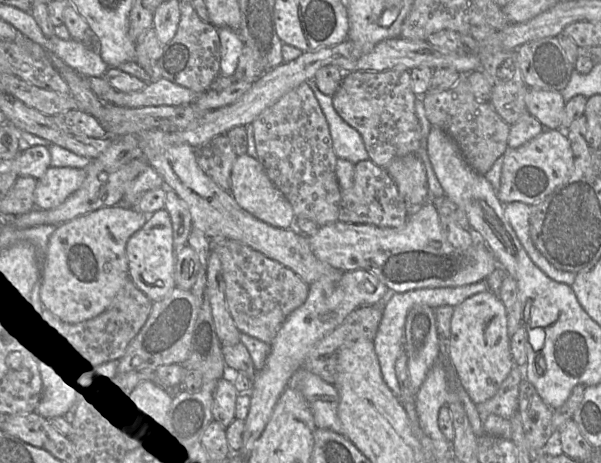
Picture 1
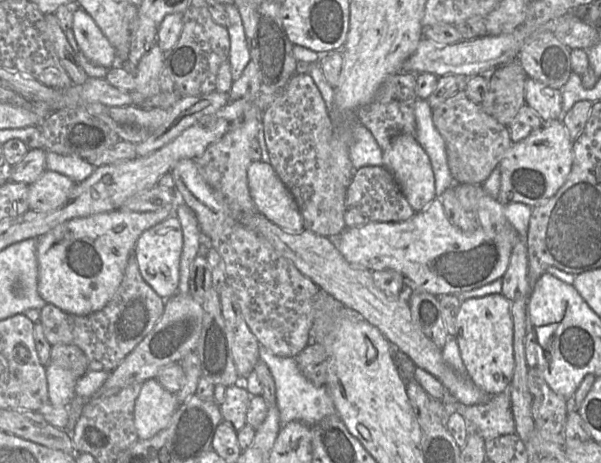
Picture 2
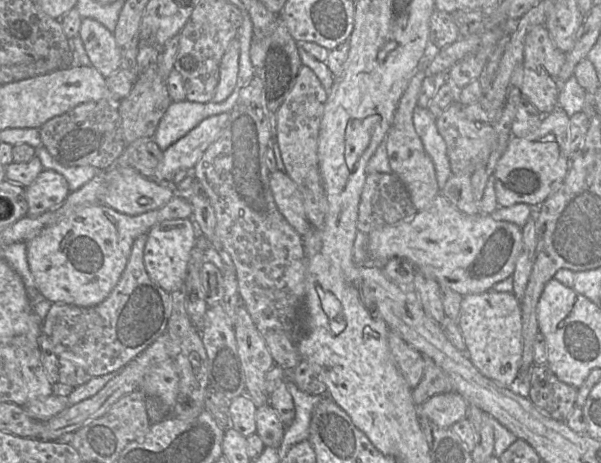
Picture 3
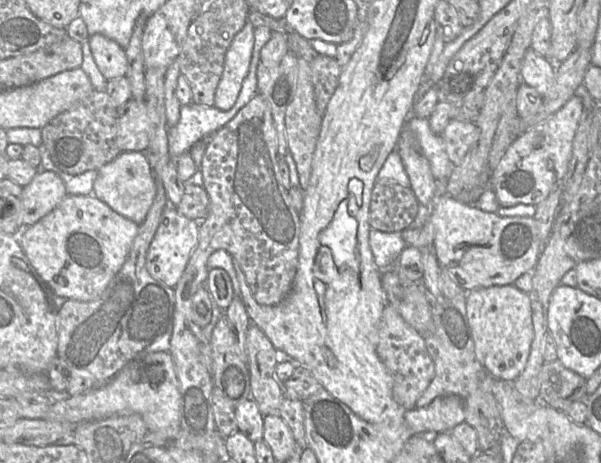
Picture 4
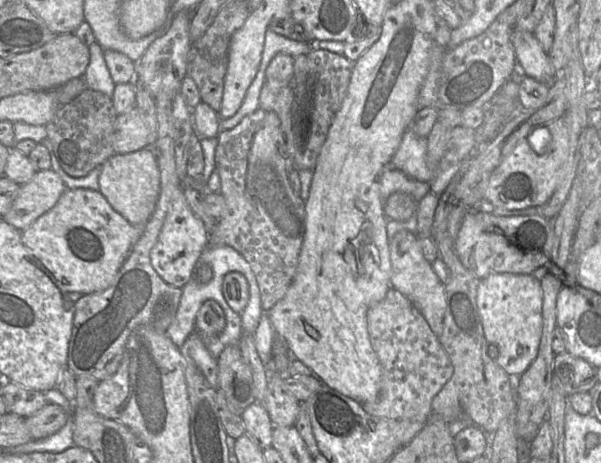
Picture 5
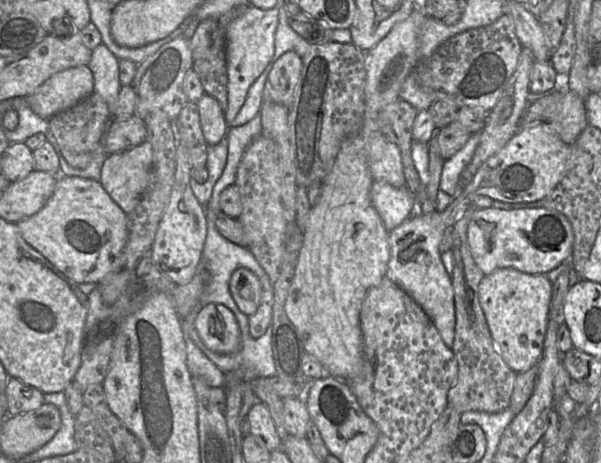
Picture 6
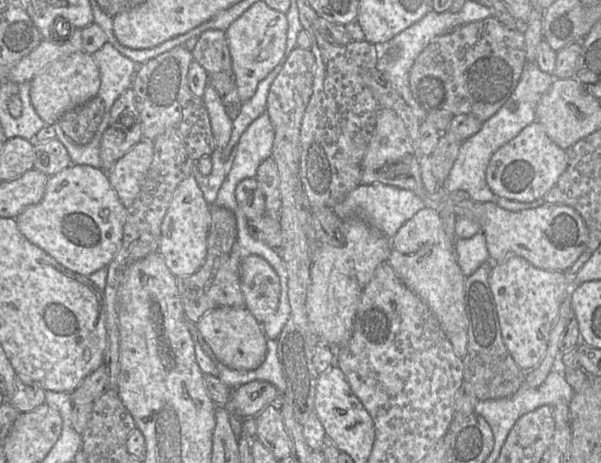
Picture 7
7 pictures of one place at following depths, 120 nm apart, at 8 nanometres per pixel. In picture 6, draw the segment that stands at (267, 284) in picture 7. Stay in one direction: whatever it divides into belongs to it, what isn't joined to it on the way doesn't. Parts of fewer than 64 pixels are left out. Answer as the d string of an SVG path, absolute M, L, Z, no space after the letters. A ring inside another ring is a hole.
M237 268L229 282L231 295L239 310L253 315L261 302L262 286L259 278L248 268Z

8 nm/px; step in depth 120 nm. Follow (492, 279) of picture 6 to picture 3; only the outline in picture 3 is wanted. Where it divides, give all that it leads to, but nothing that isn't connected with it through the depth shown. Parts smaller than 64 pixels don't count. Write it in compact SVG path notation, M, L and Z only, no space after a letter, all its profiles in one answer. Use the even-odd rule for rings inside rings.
M486 291L463 297L458 325L466 344L465 354L487 378L509 387L518 377L522 353L522 308L513 293Z

